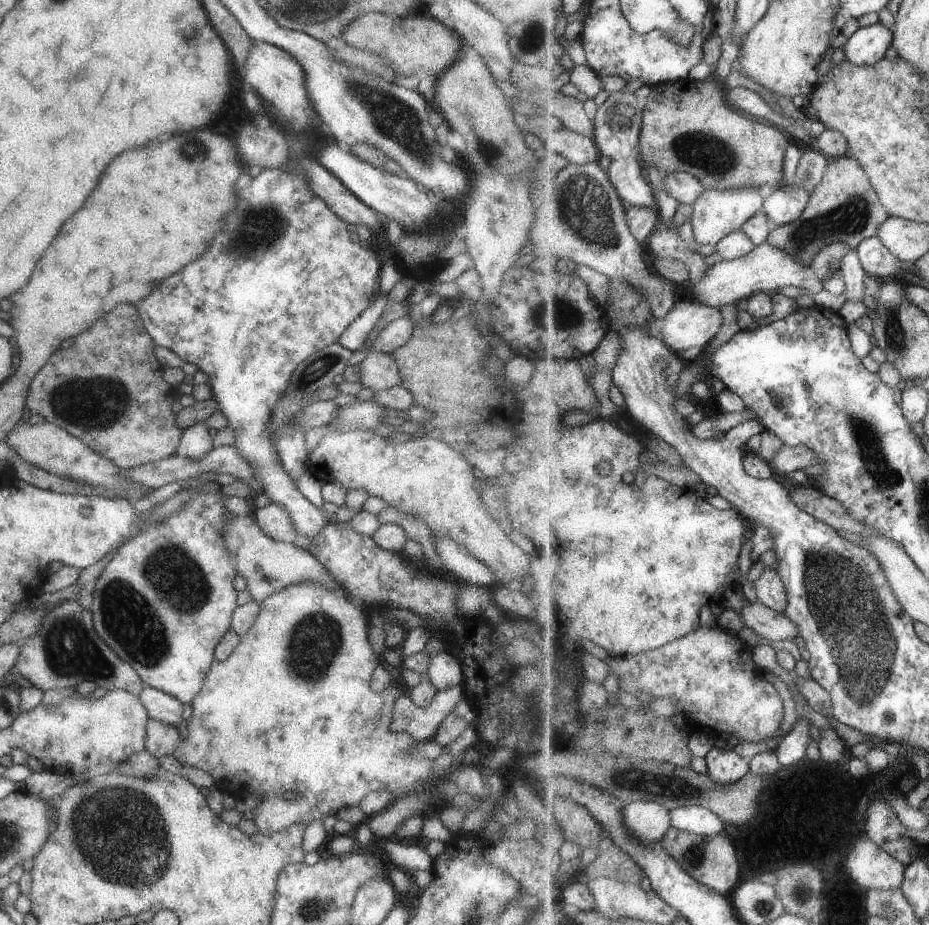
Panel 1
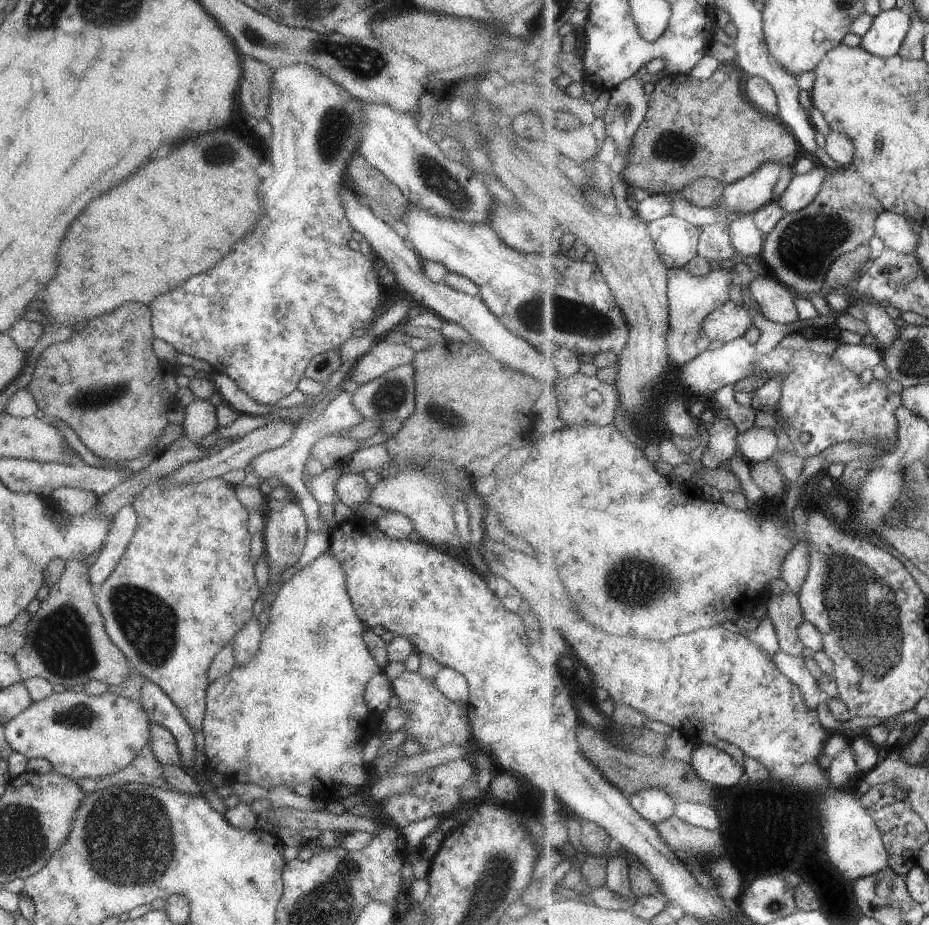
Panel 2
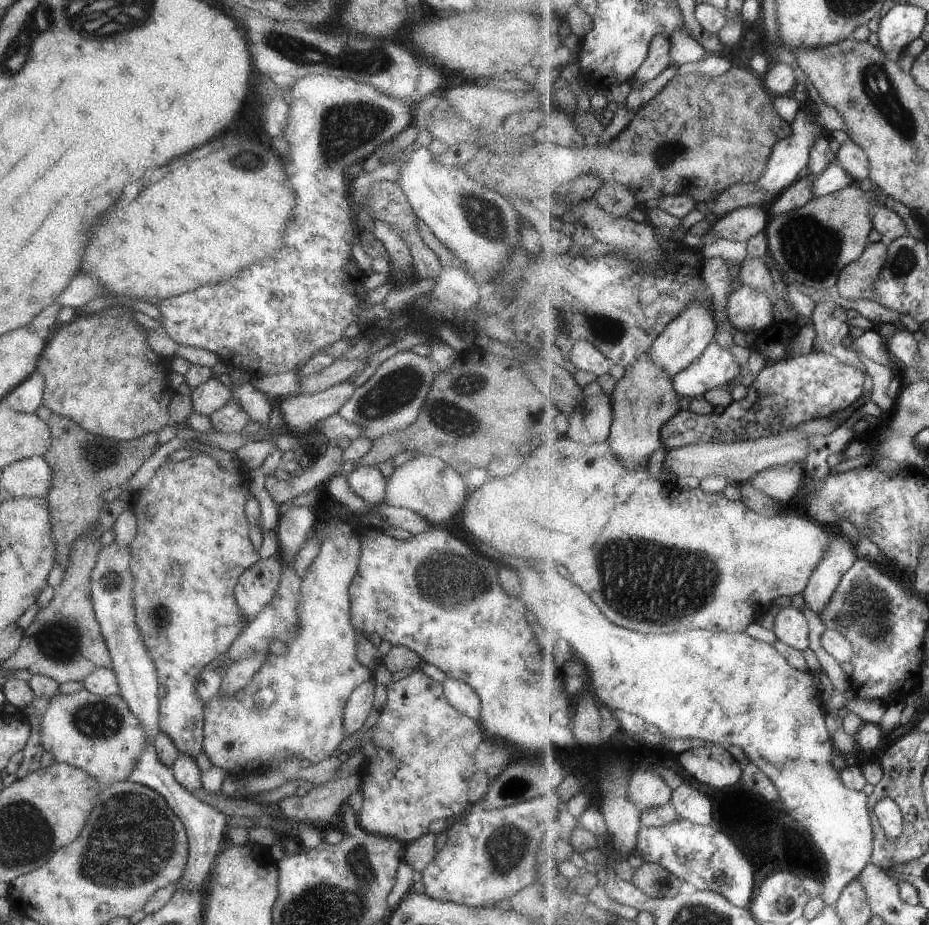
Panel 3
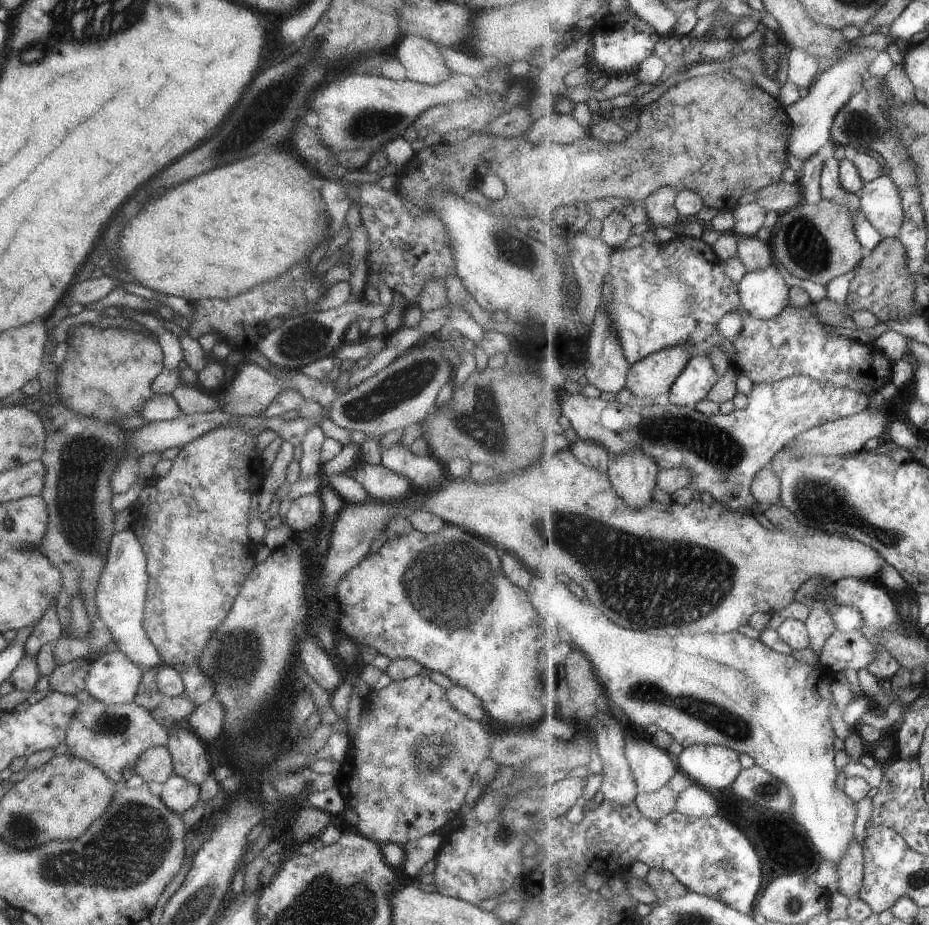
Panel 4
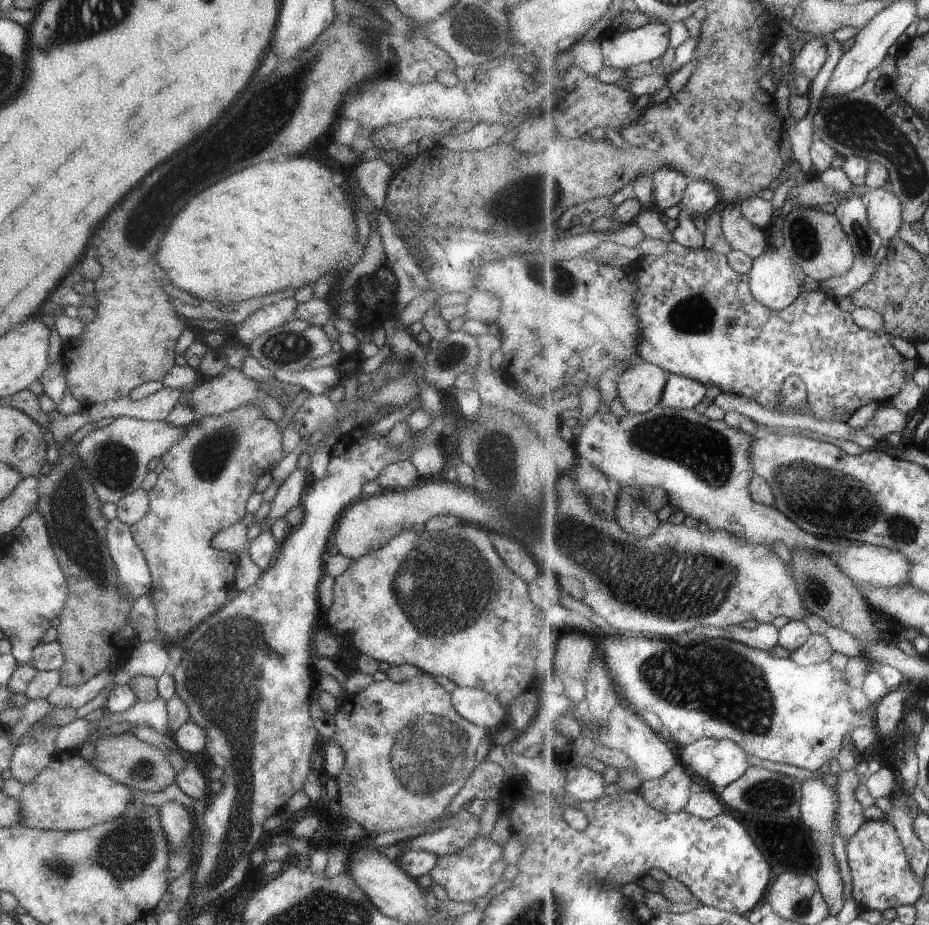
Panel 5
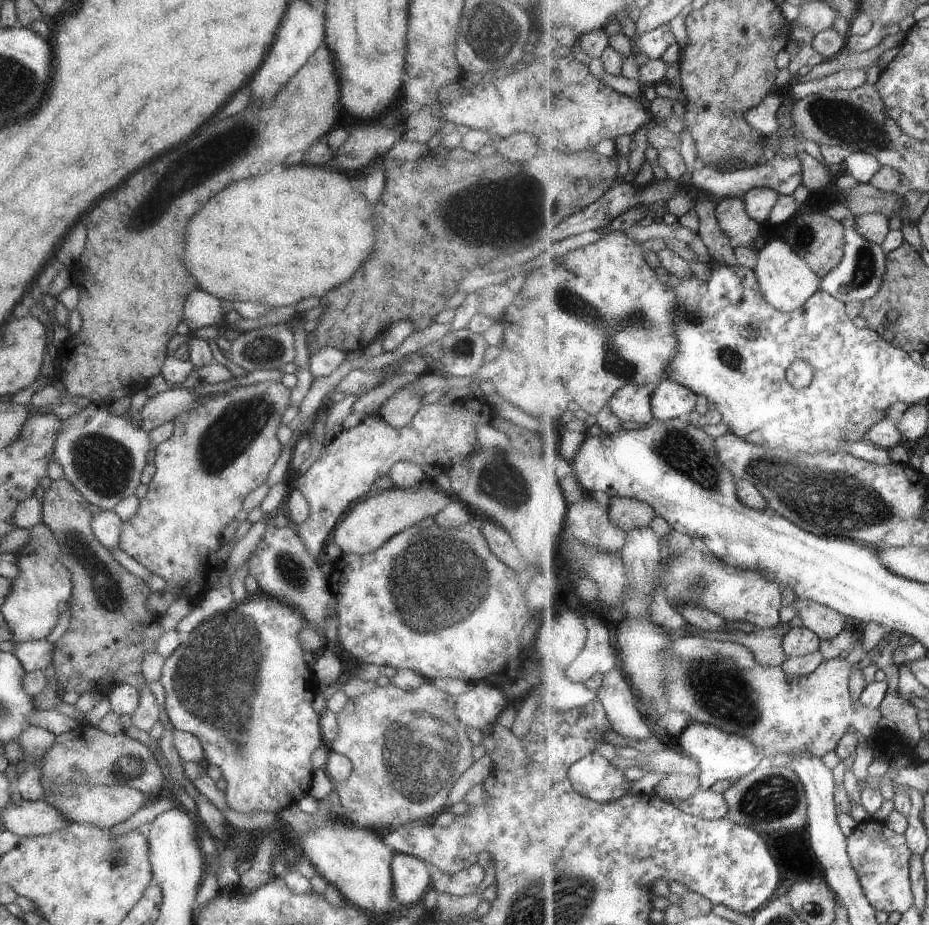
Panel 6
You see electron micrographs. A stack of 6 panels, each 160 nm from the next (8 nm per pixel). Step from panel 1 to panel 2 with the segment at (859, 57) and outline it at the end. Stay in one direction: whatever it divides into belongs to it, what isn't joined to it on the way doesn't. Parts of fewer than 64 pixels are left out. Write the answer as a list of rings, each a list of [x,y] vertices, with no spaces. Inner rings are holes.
[[[904,8],[882,11],[859,41],[861,48],[879,58],[899,55],[911,30],[912,14]]]

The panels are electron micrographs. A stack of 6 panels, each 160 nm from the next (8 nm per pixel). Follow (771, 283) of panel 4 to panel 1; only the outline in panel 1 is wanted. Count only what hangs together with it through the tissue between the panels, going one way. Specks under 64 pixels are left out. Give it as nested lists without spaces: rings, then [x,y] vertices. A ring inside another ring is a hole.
[[[680,297],[663,318],[661,334],[664,343],[673,352],[683,352],[693,346],[705,350],[720,334],[724,322],[725,317],[720,308]]]

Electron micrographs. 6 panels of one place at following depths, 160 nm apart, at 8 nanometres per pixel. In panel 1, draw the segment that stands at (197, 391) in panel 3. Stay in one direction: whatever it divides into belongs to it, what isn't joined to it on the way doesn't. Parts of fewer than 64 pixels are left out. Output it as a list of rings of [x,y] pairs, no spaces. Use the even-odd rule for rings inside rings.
[[[195,422],[182,429],[178,438],[175,454],[178,457],[198,459],[203,453],[212,449],[212,437],[205,423]]]

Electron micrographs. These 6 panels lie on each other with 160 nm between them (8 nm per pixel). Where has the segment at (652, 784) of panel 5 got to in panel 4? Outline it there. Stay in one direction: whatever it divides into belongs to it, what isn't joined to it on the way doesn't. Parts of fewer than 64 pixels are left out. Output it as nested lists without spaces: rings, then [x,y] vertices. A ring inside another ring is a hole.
[[[665,786],[653,794],[641,792],[637,796],[636,804],[639,812],[649,820],[661,820],[676,812],[678,796],[671,786]]]

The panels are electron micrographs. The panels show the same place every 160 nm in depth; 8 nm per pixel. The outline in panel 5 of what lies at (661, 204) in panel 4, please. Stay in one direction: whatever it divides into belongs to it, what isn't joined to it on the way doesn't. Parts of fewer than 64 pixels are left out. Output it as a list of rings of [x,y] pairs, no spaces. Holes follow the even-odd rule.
[[[663,167],[657,170],[652,188],[652,206],[664,212],[672,206],[679,206],[687,186],[694,180],[673,168]]]

